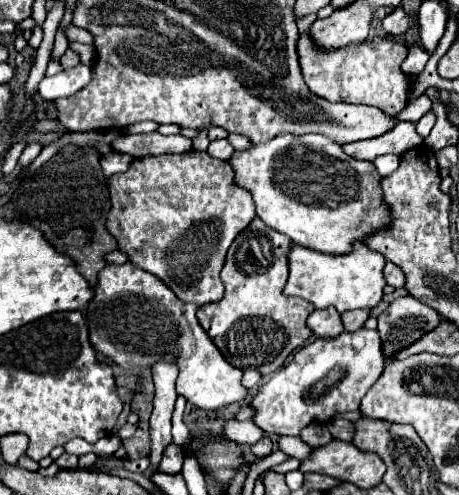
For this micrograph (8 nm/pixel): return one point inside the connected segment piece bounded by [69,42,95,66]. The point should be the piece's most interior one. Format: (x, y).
(87, 50)

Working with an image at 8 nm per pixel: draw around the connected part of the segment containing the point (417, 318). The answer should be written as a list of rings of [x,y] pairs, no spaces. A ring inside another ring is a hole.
[[[403,296],[393,300],[387,314],[381,312],[377,320],[383,356],[387,360],[429,332],[429,306],[413,296]]]

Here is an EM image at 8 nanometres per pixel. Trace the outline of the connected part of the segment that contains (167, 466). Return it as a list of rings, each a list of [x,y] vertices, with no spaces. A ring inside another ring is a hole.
[[[177,444],[167,446],[167,452],[163,452],[163,458],[161,458],[157,470],[165,472],[165,474],[179,474],[181,466],[183,466],[183,450]]]

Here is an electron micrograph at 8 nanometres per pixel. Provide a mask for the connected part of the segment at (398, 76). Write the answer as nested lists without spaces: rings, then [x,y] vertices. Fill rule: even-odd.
[[[305,30],[303,34],[299,34],[297,54],[309,90],[329,102],[365,104],[381,108],[383,112],[401,112],[407,106],[407,96],[413,88],[413,78],[401,70],[401,64],[407,58],[407,48],[399,42],[365,40],[337,50],[321,50],[311,40],[309,30]]]

